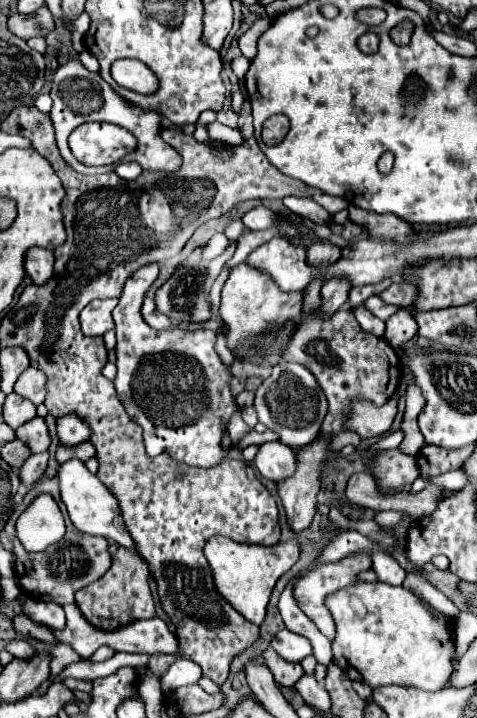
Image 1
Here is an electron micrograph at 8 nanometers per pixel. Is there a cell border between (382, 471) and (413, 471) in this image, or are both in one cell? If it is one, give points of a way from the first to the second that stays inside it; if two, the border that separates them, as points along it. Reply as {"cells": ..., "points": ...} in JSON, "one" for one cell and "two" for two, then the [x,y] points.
{"cells":"one","points":[[397,458]]}

